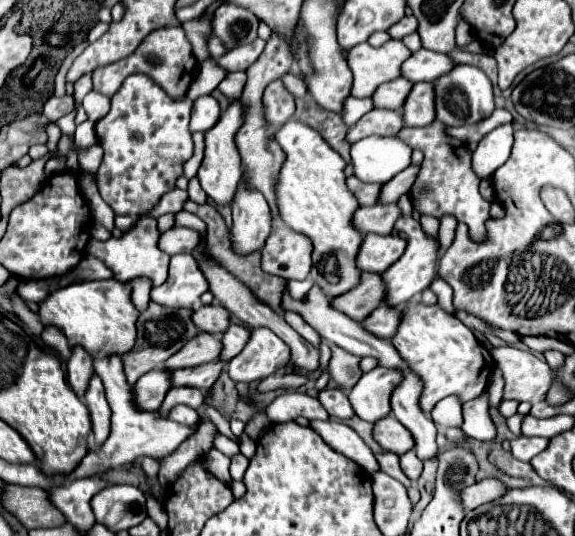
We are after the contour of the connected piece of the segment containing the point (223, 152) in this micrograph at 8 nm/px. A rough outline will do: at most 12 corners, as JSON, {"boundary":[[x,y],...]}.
{"boundary":[[233,101],[205,133],[197,179],[215,205],[231,205],[241,181]]}

